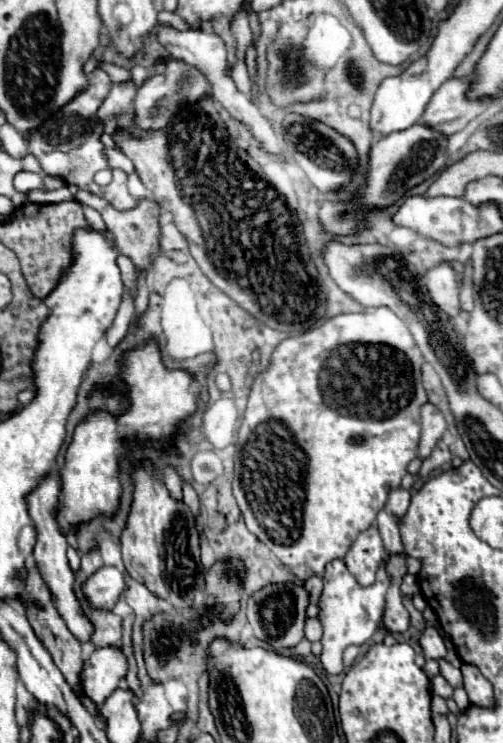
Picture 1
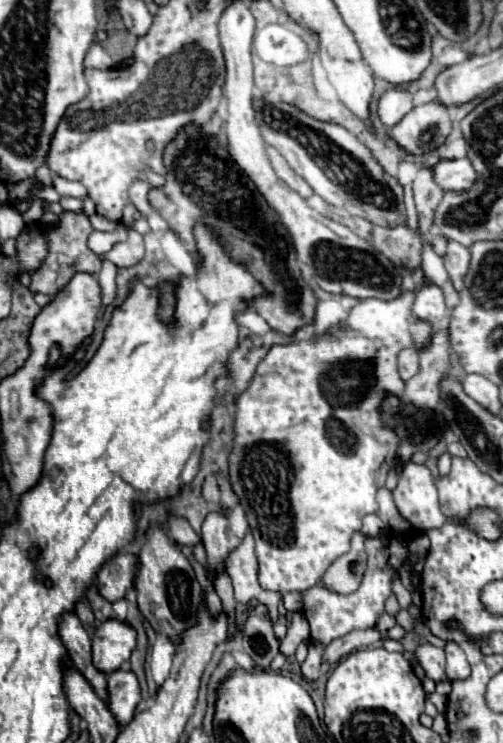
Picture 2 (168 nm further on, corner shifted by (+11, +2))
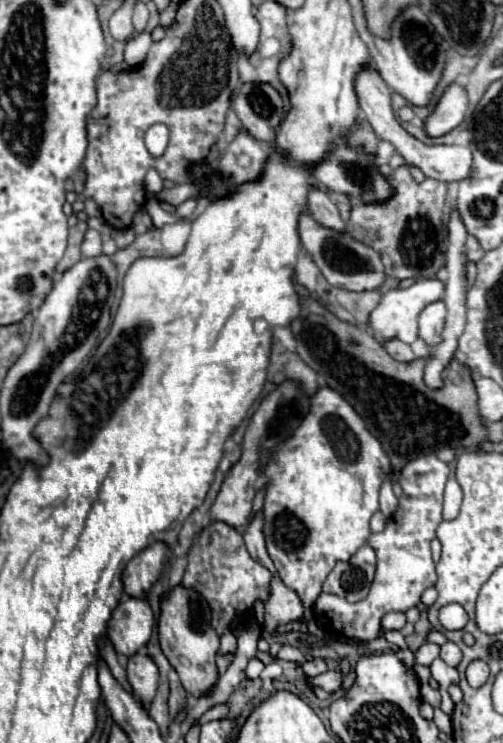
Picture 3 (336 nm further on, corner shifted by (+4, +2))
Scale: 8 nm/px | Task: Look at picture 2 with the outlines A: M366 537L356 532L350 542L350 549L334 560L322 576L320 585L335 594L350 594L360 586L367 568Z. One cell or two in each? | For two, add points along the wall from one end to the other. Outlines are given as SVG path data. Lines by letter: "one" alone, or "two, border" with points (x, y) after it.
A: one

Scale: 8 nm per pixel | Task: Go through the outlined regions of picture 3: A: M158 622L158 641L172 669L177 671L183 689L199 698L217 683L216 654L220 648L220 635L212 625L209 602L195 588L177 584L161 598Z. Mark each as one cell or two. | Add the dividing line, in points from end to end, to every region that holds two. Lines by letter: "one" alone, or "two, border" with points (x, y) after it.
A: one

